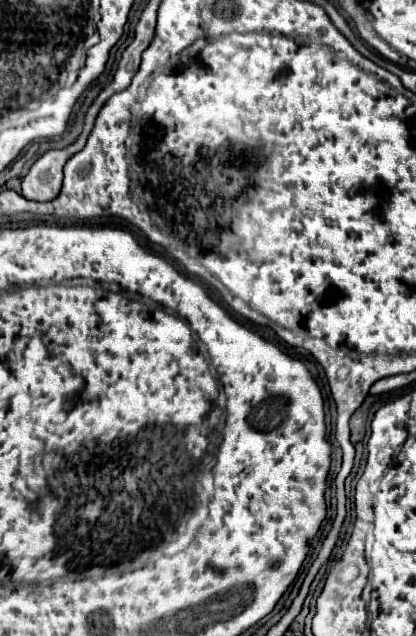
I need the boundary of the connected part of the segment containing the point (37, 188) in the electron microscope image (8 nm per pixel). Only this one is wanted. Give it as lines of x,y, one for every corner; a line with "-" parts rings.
85,136
77,138
71,146
65,146
61,150
47,150
23,178
23,196
35,202
49,202
59,196
63,184
63,166
79,148
83,148
83,144

